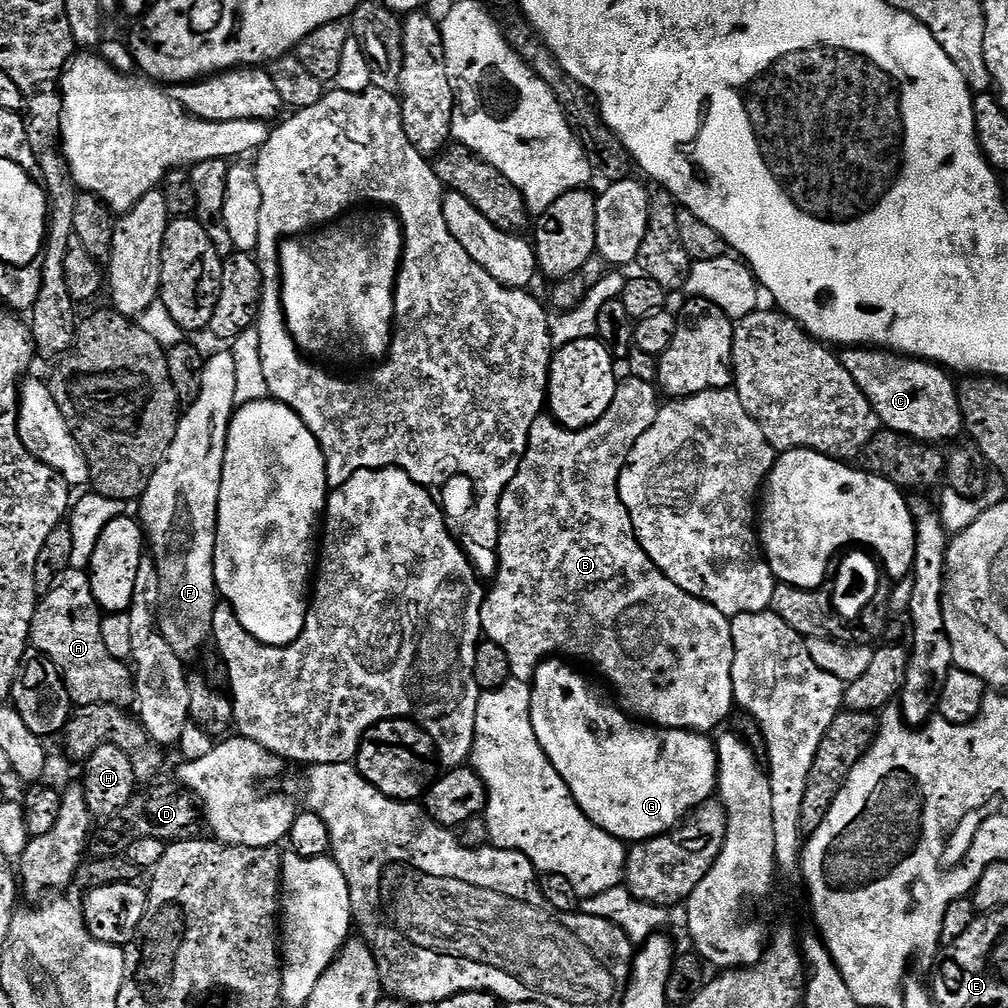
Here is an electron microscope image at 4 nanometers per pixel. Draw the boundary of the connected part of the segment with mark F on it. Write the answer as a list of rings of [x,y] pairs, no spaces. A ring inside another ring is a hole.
[[[231,351],[216,352],[207,357],[204,362],[204,369],[201,372],[201,392],[197,401],[183,409],[180,425],[174,434],[174,442],[170,442],[170,450],[166,450],[164,460],[154,470],[150,482],[146,486],[143,496],[138,501],[140,513],[138,519],[143,527],[147,547],[151,552],[151,560],[158,566],[158,578],[160,579],[160,598],[158,601],[158,627],[160,632],[174,646],[174,650],[181,654],[192,652],[199,646],[200,640],[209,639],[212,636],[212,619],[214,610],[218,603],[216,590],[216,579],[214,578],[214,546],[216,545],[216,519],[218,518],[218,494],[222,490],[222,470],[224,469],[224,455],[226,454],[226,442],[228,441],[228,427],[232,421],[232,414],[238,407],[236,399],[236,383],[238,382],[238,366],[235,365],[235,358]]]

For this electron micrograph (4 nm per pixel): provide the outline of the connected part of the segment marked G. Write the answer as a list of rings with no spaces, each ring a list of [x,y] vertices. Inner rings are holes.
[[[549,658],[543,664],[539,664],[536,672],[532,675],[530,687],[532,689],[532,725],[534,734],[542,746],[542,750],[550,758],[554,770],[566,782],[570,794],[578,802],[578,806],[602,830],[606,830],[611,836],[625,842],[639,842],[648,840],[651,836],[662,836],[666,832],[671,832],[692,809],[703,804],[717,791],[718,769],[716,766],[716,746],[707,735],[699,732],[683,732],[677,728],[658,728],[655,726],[645,726],[637,722],[627,711],[615,708],[612,704],[607,704],[598,693],[592,689],[592,684],[580,672],[575,672],[572,668],[567,668],[565,661],[560,658]]]

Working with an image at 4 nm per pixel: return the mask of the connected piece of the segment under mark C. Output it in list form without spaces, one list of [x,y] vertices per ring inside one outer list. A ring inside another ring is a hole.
[[[872,346],[847,349],[842,363],[850,370],[850,378],[858,382],[862,394],[866,394],[887,431],[900,432],[933,446],[947,445],[964,432],[957,385],[952,385],[953,377],[939,364]]]

